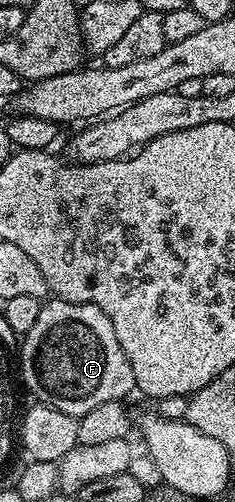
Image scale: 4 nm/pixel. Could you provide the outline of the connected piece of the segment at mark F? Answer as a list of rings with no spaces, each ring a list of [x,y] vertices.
[[[53,301],[42,305],[40,316],[36,316],[36,324],[32,324],[21,339],[22,382],[38,397],[35,399],[43,406],[51,406],[79,419],[100,404],[122,402],[130,393],[135,393],[132,364],[128,364],[128,356],[124,348],[120,348],[120,340],[116,340],[112,320],[108,320],[100,308],[87,302]]]

